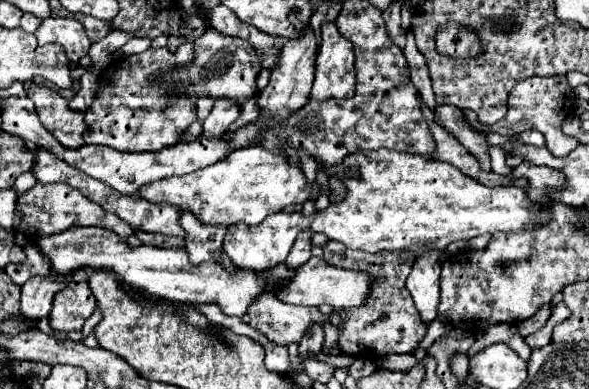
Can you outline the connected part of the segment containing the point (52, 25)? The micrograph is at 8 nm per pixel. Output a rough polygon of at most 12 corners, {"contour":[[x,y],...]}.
{"contour":[[45,19],[39,45],[59,43],[69,61],[87,55],[91,45],[77,19]]}

